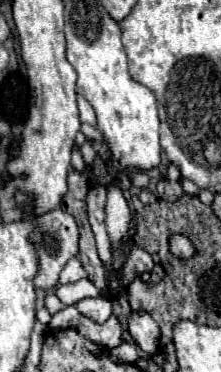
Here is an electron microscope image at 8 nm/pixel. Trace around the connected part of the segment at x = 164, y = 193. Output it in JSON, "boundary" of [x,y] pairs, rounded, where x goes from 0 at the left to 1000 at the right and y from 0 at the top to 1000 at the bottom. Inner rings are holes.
{"boundary":[[[729,478],[710,489],[710,527],[756,538],[756,543],[792,543],[801,532],[828,527],[828,511],[819,511],[819,495],[810,489],[774,489],[756,478]]]}

